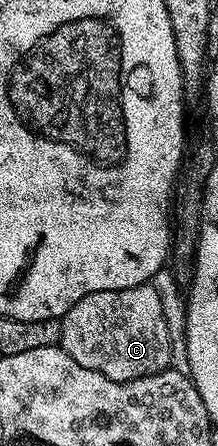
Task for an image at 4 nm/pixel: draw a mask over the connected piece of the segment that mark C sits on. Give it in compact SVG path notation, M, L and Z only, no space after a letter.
M151 284L93 292L77 300L77 304L73 304L73 308L69 308L69 312L65 312L59 322L59 346L66 354L73 356L73 360L77 360L81 368L93 368L93 372L101 372L101 376L118 382L156 374L171 365L169 333L161 298Z

